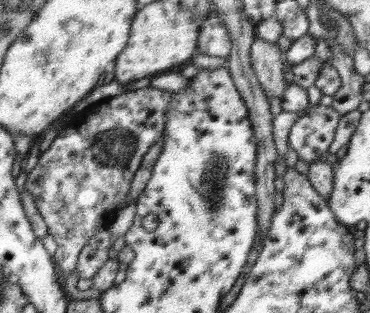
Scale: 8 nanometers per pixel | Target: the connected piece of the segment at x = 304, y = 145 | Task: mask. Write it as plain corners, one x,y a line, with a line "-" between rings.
320,103
309,106
290,128
289,147
296,152
300,160
312,164
310,160
316,160
332,144
338,120
340,114
331,106

